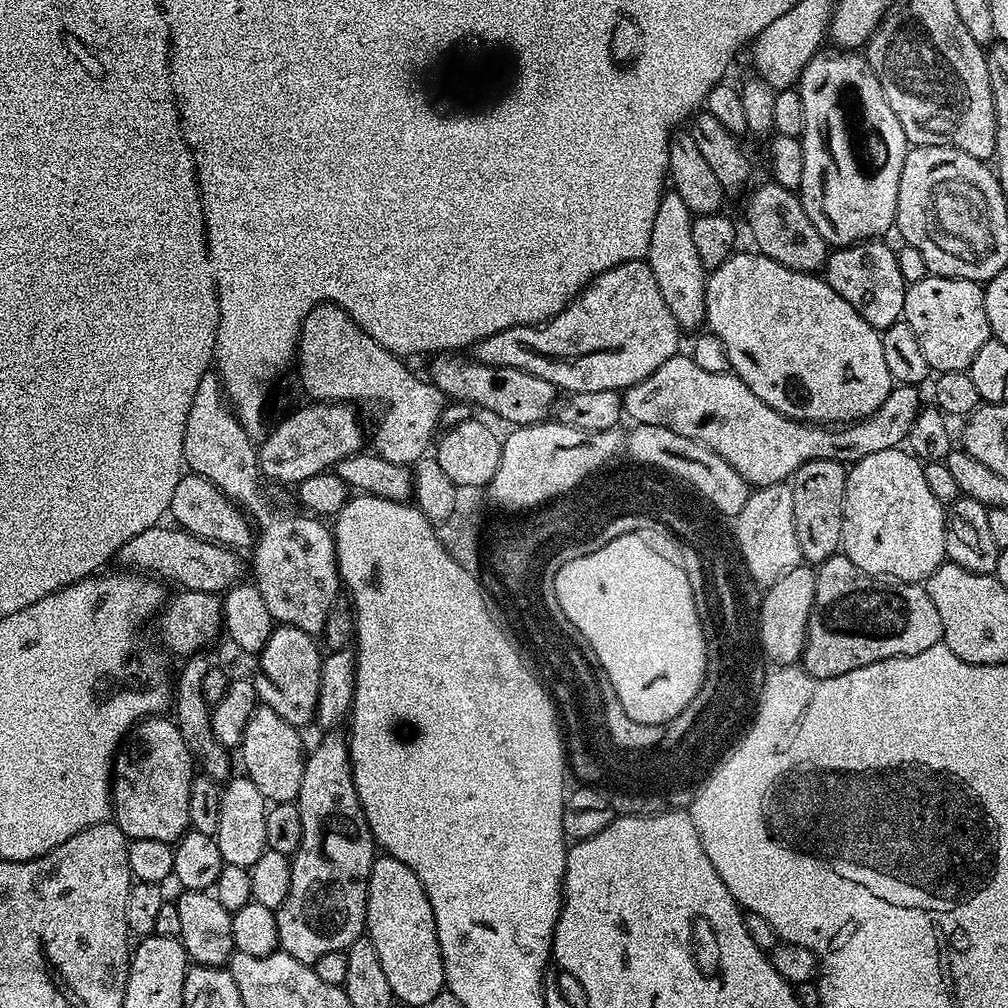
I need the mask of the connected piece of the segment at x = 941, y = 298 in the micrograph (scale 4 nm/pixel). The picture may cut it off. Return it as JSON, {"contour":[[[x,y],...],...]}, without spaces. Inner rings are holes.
{"contour":[[[929,274],[907,285],[903,303],[902,320],[913,330],[933,373],[968,372],[978,350],[992,336],[992,327],[986,318],[984,289],[975,280]]]}

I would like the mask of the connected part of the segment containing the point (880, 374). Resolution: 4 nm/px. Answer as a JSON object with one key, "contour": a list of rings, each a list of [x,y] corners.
{"contour":[[[736,250],[728,257],[728,260],[707,273],[705,288],[706,310],[704,311],[704,319],[706,328],[722,342],[728,355],[729,369],[739,380],[746,382],[746,386],[750,386],[750,390],[754,390],[754,394],[758,394],[758,398],[762,398],[762,402],[766,402],[766,406],[778,410],[778,414],[791,420],[799,420],[801,424],[843,426],[865,420],[867,416],[874,414],[874,410],[878,410],[878,406],[882,406],[882,402],[886,402],[886,398],[892,392],[894,381],[886,366],[881,333],[870,322],[866,322],[859,310],[855,309],[850,302],[846,302],[845,298],[836,294],[827,281],[819,275],[787,269],[786,266],[761,256],[755,250],[749,250],[749,252]]]}

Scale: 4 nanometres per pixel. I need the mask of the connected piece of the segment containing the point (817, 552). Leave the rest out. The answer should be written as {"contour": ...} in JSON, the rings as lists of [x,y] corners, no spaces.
{"contour":[[[839,460],[806,462],[790,481],[794,498],[794,530],[798,534],[800,555],[809,565],[819,566],[842,548],[842,514],[848,474]]]}

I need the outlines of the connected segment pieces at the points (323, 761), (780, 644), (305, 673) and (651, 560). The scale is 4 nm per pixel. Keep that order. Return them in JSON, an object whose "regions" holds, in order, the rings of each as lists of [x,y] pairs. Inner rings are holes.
{"regions":[[[[343,735],[328,736],[316,749],[307,753],[304,761],[304,773],[302,774],[302,786],[300,792],[296,795],[294,803],[298,806],[298,810],[302,814],[302,840],[296,851],[296,855],[291,857],[292,873],[290,874],[290,894],[286,894],[286,902],[282,907],[275,909],[279,947],[286,954],[290,954],[294,958],[298,958],[298,962],[306,965],[313,965],[318,958],[322,958],[322,954],[330,954],[331,952],[343,952],[350,947],[359,936],[365,935],[366,932],[366,902],[368,901],[368,879],[370,878],[370,870],[374,866],[378,855],[378,845],[370,826],[364,817],[364,811],[360,805],[358,798],[358,790],[354,786],[354,778],[352,777],[352,763],[348,757],[348,742]]],[[[808,566],[790,570],[790,574],[782,574],[778,582],[767,585],[760,602],[758,641],[763,655],[767,659],[769,656],[774,662],[773,665],[792,666],[803,657],[804,636],[808,632],[808,619],[814,606],[815,589],[816,574]]],[[[289,624],[273,627],[263,651],[258,654],[260,673],[252,684],[260,695],[259,703],[274,710],[278,718],[286,718],[290,726],[304,730],[308,723],[316,720],[318,686],[320,685],[320,661],[322,648],[314,641],[313,633],[303,632]]],[[[640,534],[622,536],[602,546],[598,550],[588,552],[584,556],[574,558],[566,562],[556,572],[554,578],[554,590],[558,600],[558,606],[566,614],[566,618],[580,633],[581,641],[592,647],[596,655],[596,664],[599,671],[608,669],[608,660],[624,660],[624,668],[628,668],[628,676],[705,676],[707,673],[707,643],[703,638],[703,626],[700,624],[698,610],[695,608],[695,600],[692,597],[690,582],[683,567],[680,568],[672,560],[667,560],[660,552],[655,552]]]]}

